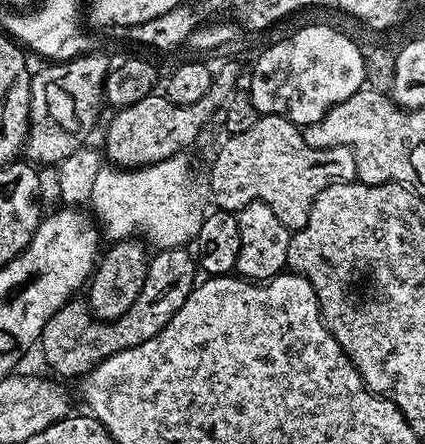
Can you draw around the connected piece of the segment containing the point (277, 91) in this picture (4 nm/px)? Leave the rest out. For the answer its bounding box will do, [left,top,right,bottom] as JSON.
[248,25,366,127]

